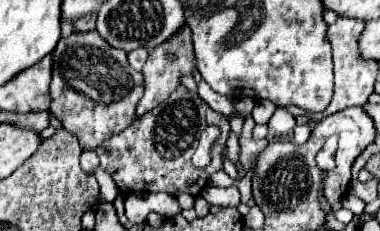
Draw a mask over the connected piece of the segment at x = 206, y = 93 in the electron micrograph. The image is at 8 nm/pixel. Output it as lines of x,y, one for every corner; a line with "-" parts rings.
196,73
194,79
196,79
196,83
198,83
198,95
200,95
214,111
218,111
218,113
222,113
222,115
226,115
226,117
234,113
232,101
226,99
226,97
222,97
222,95
218,95
218,93
214,93
214,91
206,85
206,81
202,81
200,73

